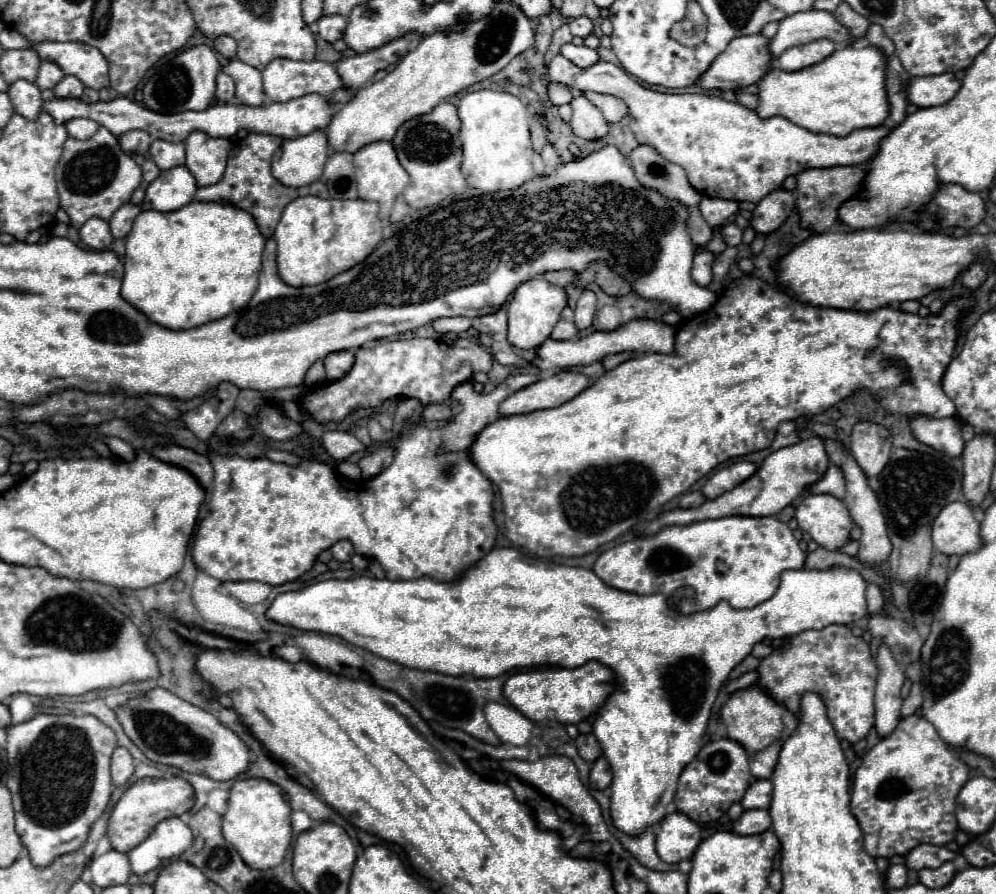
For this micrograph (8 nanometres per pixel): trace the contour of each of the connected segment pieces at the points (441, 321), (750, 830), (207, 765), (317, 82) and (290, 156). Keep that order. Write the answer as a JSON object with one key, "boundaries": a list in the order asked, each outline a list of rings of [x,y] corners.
{"boundaries":[[[[437,318],[433,322],[433,328],[439,334],[461,334],[471,328],[471,320],[469,318]]],[[[745,810],[741,818],[733,824],[733,832],[741,836],[761,834],[771,828],[771,818],[767,810]]],[[[155,688],[147,696],[129,700],[117,710],[117,718],[133,744],[153,762],[175,766],[183,772],[205,774],[211,780],[233,780],[251,766],[249,746],[211,712],[197,708],[169,690]]],[[[275,58],[263,68],[263,88],[271,102],[289,102],[303,94],[331,96],[341,86],[343,86],[343,82],[335,70],[335,64],[329,64],[329,62],[319,62],[319,60],[295,62],[295,60],[287,60],[287,58]]],[[[315,130],[307,136],[285,140],[281,144],[279,160],[273,162],[273,176],[283,186],[301,188],[313,184],[321,178],[323,166],[329,158],[327,136],[321,130]]]]}

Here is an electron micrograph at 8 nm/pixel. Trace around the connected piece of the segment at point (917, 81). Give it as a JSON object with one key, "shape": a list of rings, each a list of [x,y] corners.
{"shape":[[[945,72],[939,76],[911,78],[909,88],[907,88],[907,98],[911,104],[915,104],[919,108],[941,106],[957,94],[959,86],[961,86],[961,82],[951,72]]]}

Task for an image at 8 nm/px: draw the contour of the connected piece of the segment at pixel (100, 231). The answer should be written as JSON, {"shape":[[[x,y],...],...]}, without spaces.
{"shape":[[[101,218],[87,220],[79,230],[81,242],[93,250],[105,250],[113,242],[113,236],[109,232],[109,224]]]}

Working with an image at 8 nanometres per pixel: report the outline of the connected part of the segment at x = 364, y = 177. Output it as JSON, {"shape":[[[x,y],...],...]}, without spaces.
{"shape":[[[373,142],[373,144],[367,144],[359,152],[355,152],[353,164],[355,164],[355,178],[357,178],[359,198],[377,202],[381,206],[379,218],[387,220],[389,214],[391,214],[391,208],[393,208],[395,200],[397,200],[397,196],[401,196],[403,188],[409,184],[409,174],[399,164],[393,144],[391,142]]]}

